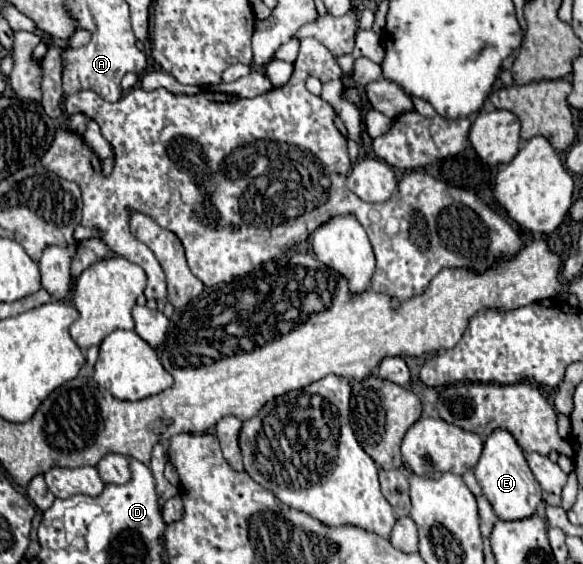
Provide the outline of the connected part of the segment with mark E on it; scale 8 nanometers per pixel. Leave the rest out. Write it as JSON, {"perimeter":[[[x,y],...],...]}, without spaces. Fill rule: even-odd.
{"perimeter":[[[497,428],[485,438],[483,454],[481,454],[477,466],[473,468],[473,472],[483,488],[483,494],[487,496],[495,514],[501,520],[521,520],[521,518],[527,518],[537,512],[543,490],[541,490],[539,482],[535,480],[533,472],[525,460],[525,454],[511,432]]]}

